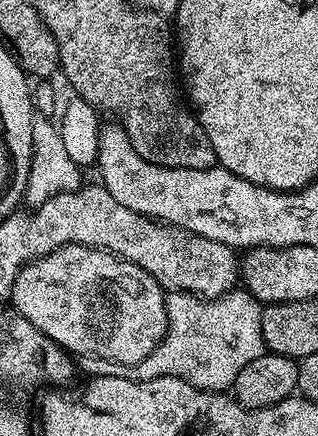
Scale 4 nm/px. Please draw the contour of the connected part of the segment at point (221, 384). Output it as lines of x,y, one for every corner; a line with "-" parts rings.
246,290
206,300
188,292
168,292
164,297
168,329
158,346
142,362
125,364
122,375
131,380
153,380
163,376
182,378
207,392
227,393
235,385
246,362
265,355
262,338
262,305

